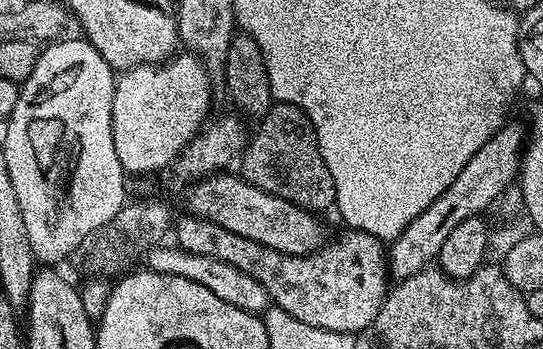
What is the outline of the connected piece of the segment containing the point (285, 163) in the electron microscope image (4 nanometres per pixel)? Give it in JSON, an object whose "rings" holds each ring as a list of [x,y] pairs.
{"rings":[[[274,102],[268,113],[256,120],[254,127],[257,128],[254,131],[252,128],[245,150],[239,156],[239,164],[241,163],[240,177],[249,182],[251,186],[257,186],[284,201],[293,202],[295,206],[302,207],[305,211],[321,213],[319,211],[325,211],[328,207],[330,210],[337,201],[335,181],[331,181],[331,173],[319,153],[319,145],[309,118],[295,105]]]}

